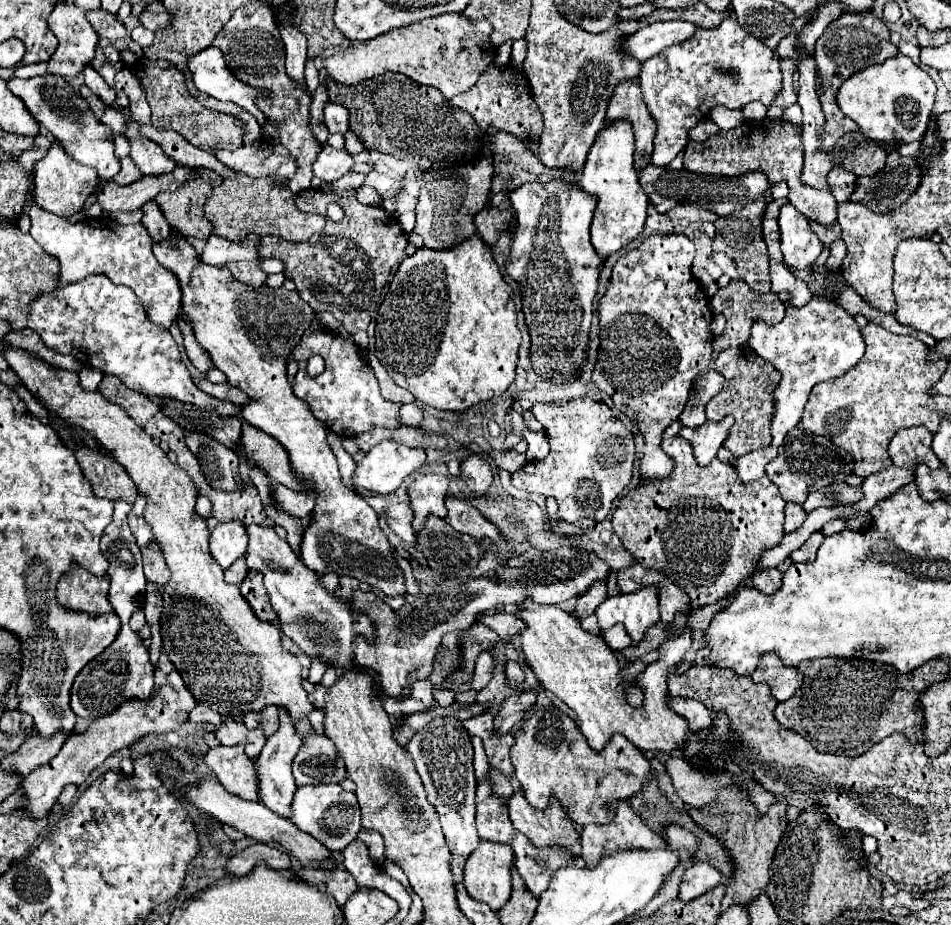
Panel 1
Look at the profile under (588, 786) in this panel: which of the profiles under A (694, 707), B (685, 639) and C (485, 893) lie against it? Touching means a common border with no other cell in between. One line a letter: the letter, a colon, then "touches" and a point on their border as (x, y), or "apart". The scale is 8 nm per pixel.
A: apart
B: touches (586, 737)
C: apart

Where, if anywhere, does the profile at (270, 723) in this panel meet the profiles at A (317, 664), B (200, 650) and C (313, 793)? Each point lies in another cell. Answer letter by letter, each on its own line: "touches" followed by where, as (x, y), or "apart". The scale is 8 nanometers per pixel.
A: apart
B: touches (262, 709)
C: apart

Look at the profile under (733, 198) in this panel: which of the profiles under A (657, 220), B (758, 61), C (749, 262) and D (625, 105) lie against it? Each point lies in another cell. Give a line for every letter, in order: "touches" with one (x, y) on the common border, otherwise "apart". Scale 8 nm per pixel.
A: touches (655, 208)
B: touches (658, 165)
C: touches (738, 210)
D: touches (645, 167)

